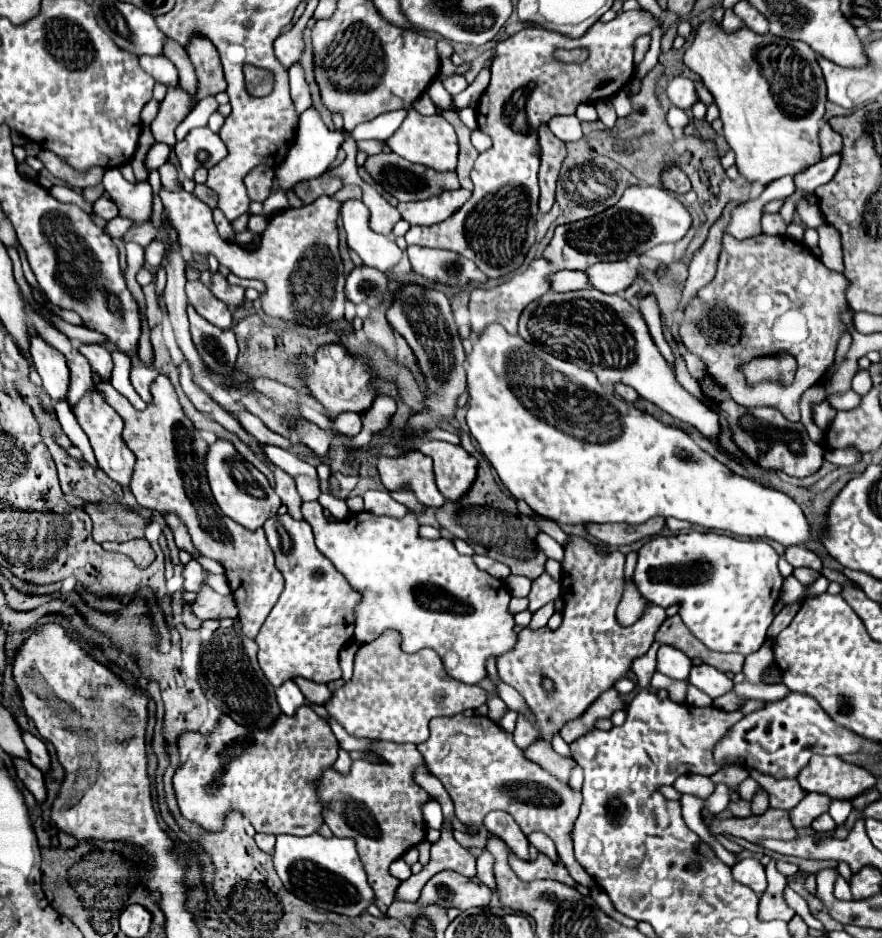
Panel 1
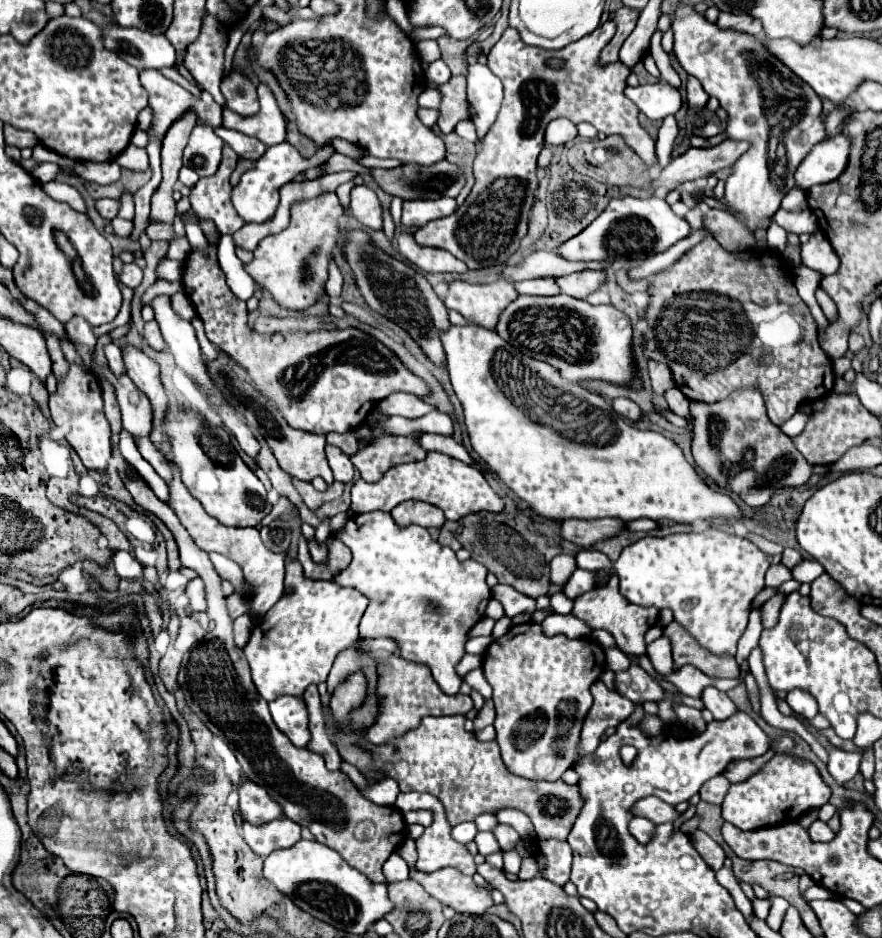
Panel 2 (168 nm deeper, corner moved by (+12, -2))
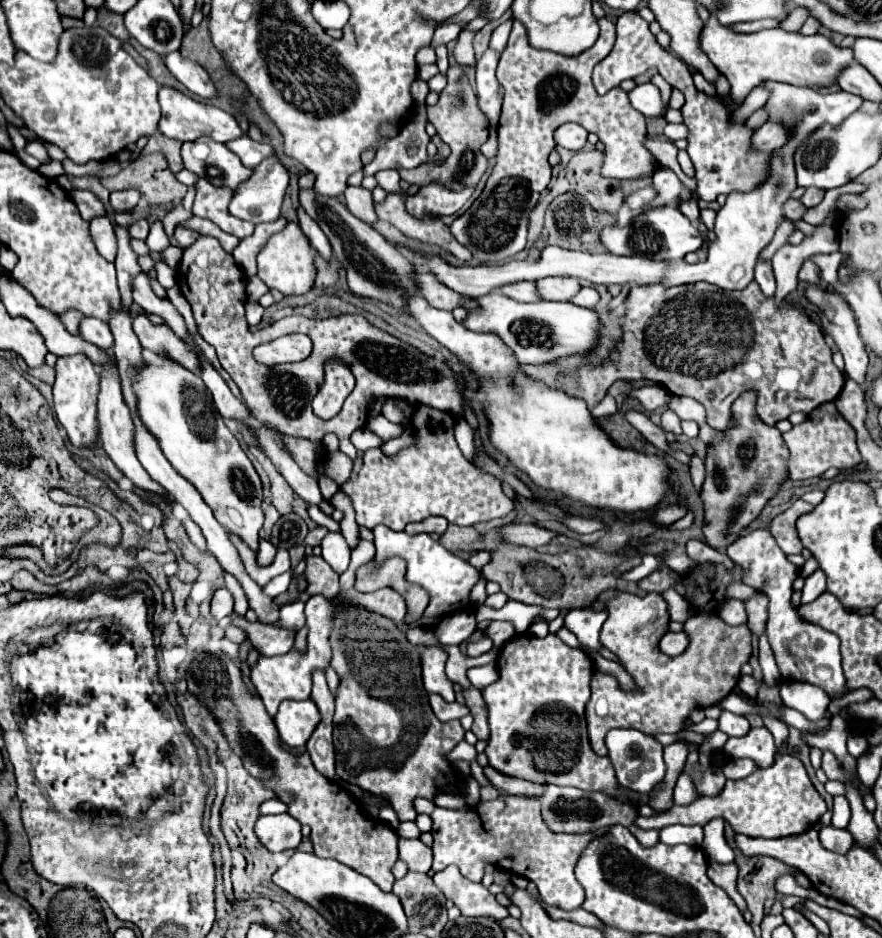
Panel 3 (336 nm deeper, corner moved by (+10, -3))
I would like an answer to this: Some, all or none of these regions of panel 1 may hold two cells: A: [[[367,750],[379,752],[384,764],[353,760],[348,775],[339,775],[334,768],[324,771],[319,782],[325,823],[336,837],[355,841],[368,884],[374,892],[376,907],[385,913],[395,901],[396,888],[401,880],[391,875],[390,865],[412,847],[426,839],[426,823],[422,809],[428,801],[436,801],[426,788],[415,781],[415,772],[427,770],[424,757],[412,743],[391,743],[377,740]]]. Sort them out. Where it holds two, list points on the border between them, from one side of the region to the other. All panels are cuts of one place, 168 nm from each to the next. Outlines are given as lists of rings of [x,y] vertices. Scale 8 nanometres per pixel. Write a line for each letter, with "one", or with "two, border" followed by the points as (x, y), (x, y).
A: one

